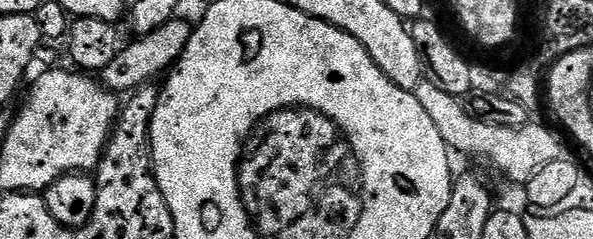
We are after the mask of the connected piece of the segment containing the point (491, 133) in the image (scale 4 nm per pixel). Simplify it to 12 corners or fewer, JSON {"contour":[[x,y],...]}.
{"contour":[[430,78],[413,93],[451,153],[519,186],[563,159],[557,134],[480,122]]}

